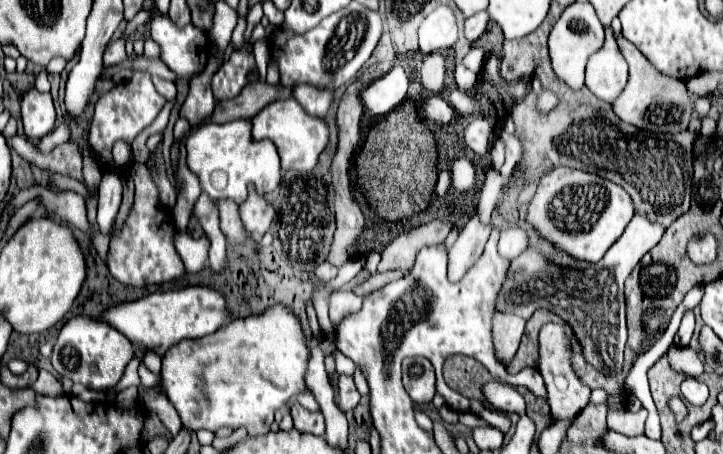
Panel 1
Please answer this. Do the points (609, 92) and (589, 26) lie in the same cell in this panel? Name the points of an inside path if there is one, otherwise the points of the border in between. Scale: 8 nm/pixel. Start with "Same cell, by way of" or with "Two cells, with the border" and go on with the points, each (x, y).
Two cells, with the border (584, 85), (589, 58), (595, 52), (598, 52), (604, 44), (604, 26)

